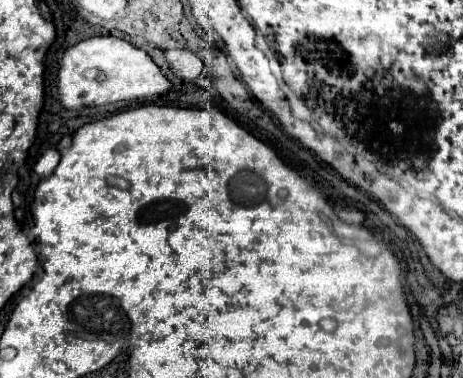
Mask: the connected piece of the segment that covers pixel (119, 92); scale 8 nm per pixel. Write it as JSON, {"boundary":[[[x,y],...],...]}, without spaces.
{"boundary":[[[99,36],[83,40],[71,46],[65,56],[59,60],[59,102],[69,108],[85,108],[85,106],[101,106],[119,100],[137,100],[167,92],[171,82],[161,72],[161,68],[153,62],[153,58],[133,46],[131,42],[115,36]]]}

